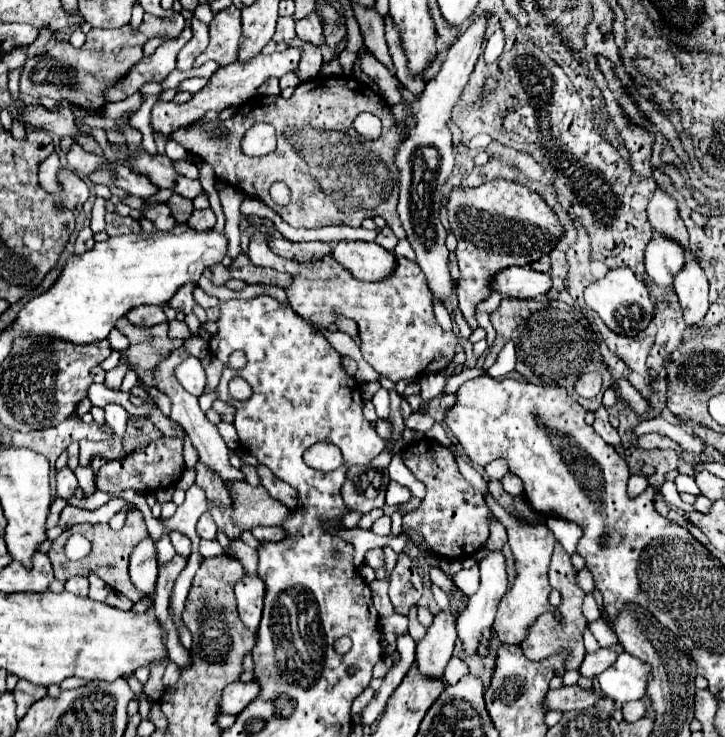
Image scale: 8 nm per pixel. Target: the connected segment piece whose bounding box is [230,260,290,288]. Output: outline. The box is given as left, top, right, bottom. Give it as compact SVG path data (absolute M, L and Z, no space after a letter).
M234 260L232 266L232 278L242 280L246 284L272 284L278 288L288 288L290 280L282 272L272 272L268 268L256 268L250 260Z

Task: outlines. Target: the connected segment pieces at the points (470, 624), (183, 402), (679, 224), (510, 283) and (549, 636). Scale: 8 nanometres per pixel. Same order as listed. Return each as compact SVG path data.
M496 550L496 552L488 552L482 560L480 560L480 588L476 594L470 596L468 608L460 614L458 620L458 638L462 640L464 648L468 654L474 654L478 650L478 638L482 636L484 628L492 626L492 620L496 616L496 608L500 598L504 596L504 592L508 590L508 572L506 572L506 556Z
M178 348L176 352L172 352L172 356L168 356L168 360L162 360L162 362L156 366L156 370L154 370L154 386L156 386L160 392L164 392L164 394L172 400L172 414L170 414L170 418L172 418L174 422L178 422L178 424L186 430L186 434L190 436L194 448L198 450L200 462L202 462L206 468L210 468L214 474L218 474L220 480L224 482L224 486L230 490L230 486L232 486L234 482L244 482L244 480L246 480L244 472L238 470L238 468L232 468L232 466L228 464L228 454L230 454L232 450L224 444L222 436L218 434L218 428L216 428L216 426L204 416L204 412L200 410L198 398L196 398L196 396L190 396L188 392L184 392L184 388L180 388L180 384L176 384L176 380L174 380L174 376L172 376L172 370L174 370L180 362L184 362L188 356L190 356L190 354L188 354L186 348Z
M660 186L654 190L654 196L648 202L648 220L656 232L664 232L664 236L676 236L676 240L688 248L688 232L678 214L678 202Z
M512 266L500 272L496 280L492 280L496 292L512 298L540 298L552 286L552 276L544 272L536 272L532 268Z
M555 544L553 555L551 558L548 578L553 589L558 590L562 596L562 604L558 606L562 620L556 620L554 614L544 614L540 616L540 620L536 620L536 624L530 628L528 638L524 640L524 656L530 660L544 660L550 658L554 654L558 654L560 650L570 650L570 656L566 658L566 668L578 668L586 656L584 650L584 642L582 642L582 632L586 628L586 618L582 614L582 600L584 600L584 592L576 582L577 571L571 563L571 556L562 548L562 544Z

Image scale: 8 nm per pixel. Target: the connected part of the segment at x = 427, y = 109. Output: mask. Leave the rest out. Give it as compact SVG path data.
M480 14L468 30L458 38L458 42L448 50L448 58L442 64L440 74L426 82L424 94L412 102L416 112L416 128L406 128L408 136L400 144L396 154L396 164L400 168L400 202L398 214L400 222L408 234L408 242L416 252L416 264L422 268L428 288L434 296L442 302L454 288L454 282L448 272L448 248L444 244L446 230L440 222L440 200L442 200L442 186L446 184L452 168L454 168L454 152L452 152L452 138L446 126L452 106L458 102L470 72L482 52L482 40L488 26L488 14Z

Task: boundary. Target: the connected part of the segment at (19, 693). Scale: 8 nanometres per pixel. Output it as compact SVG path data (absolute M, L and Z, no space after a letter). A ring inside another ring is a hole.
M18 680L18 684L16 684L16 688L14 688L14 698L16 698L16 716L18 718L22 718L24 714L26 714L26 710L34 704L34 702L38 702L38 700L42 700L44 696L46 696L46 688L44 686L38 686L38 684L32 684L32 682L28 682L28 680Z

